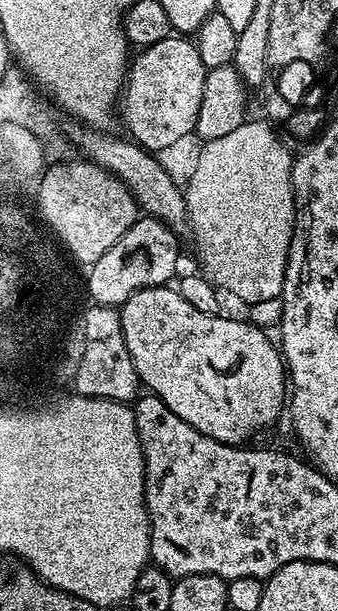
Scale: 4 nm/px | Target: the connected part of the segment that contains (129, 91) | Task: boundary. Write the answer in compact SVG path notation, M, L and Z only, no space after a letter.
M171 35L141 50L129 62L126 84L120 94L120 121L122 117L127 131L131 133L127 134L147 151L170 149L181 137L191 136L200 109L200 99L204 97L206 71L197 44L186 35Z

